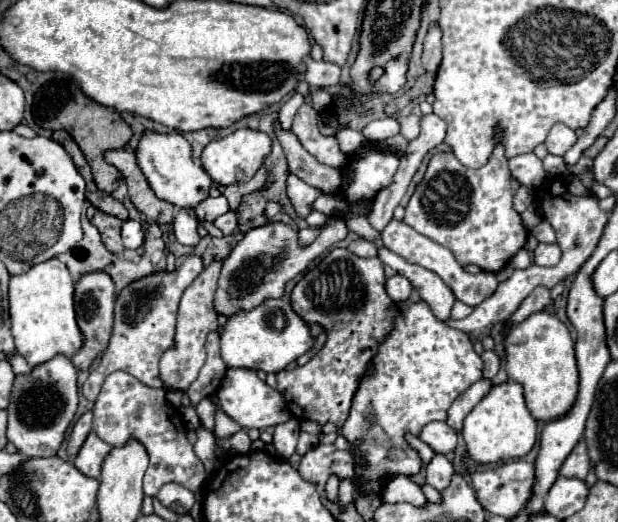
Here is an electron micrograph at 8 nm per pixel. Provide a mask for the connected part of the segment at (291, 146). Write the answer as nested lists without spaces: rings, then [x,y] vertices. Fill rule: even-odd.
[[[275,124],[275,130],[287,156],[289,174],[317,188],[321,194],[335,194],[335,190],[339,190],[341,186],[341,170],[319,164],[317,158],[313,158],[311,154],[307,154],[307,150],[303,150],[301,142],[295,138],[293,132],[281,130],[279,124]]]

